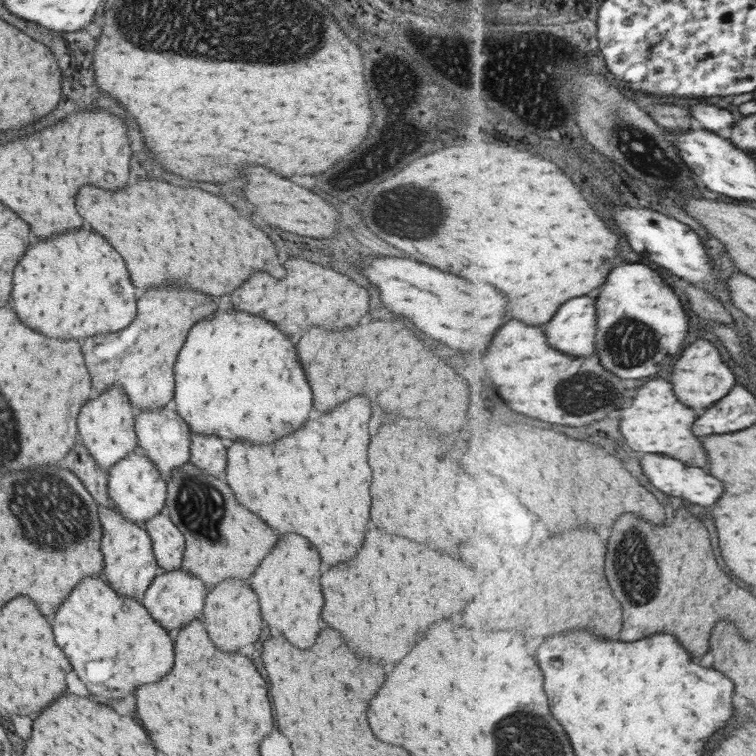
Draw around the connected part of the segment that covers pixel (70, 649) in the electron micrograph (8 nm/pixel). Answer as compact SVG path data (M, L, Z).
M86 578L74 592L64 600L60 610L54 616L54 638L56 644L68 654L74 672L80 676L80 680L86 684L88 692L96 696L104 694L100 698L126 698L132 696L134 690L140 684L152 684L162 680L174 666L174 644L172 638L166 634L164 628L160 628L154 618L150 616L148 609L143 606L140 600L129 596L118 596L116 591L98 578Z

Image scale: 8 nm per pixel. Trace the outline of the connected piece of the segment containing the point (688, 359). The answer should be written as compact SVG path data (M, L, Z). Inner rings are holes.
M700 340L696 344L692 344L690 348L686 348L686 356L682 356L682 360L678 360L678 372L674 372L670 380L674 380L674 388L678 388L678 396L682 396L682 402L690 404L692 408L714 406L722 398L726 398L732 392L732 388L738 384L736 374L724 362L722 352L716 348L716 344L712 344L708 340L706 340L706 344L704 344L704 340Z

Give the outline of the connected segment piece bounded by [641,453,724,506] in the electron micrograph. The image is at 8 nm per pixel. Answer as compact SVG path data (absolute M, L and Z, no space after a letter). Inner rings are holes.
M645 453L646 456L641 460L641 467L643 472L649 478L651 483L660 491L670 494L670 496L678 496L678 498L686 498L694 504L700 504L700 506L712 506L716 504L722 494L724 494L724 482L710 476L704 468L692 468L692 466L686 466L684 462L672 458L672 456L666 456L665 454Z

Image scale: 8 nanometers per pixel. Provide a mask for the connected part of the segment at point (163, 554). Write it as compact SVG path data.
M166 510L145 522L144 529L150 535L153 555L160 572L181 568L185 549L185 538L174 526Z

